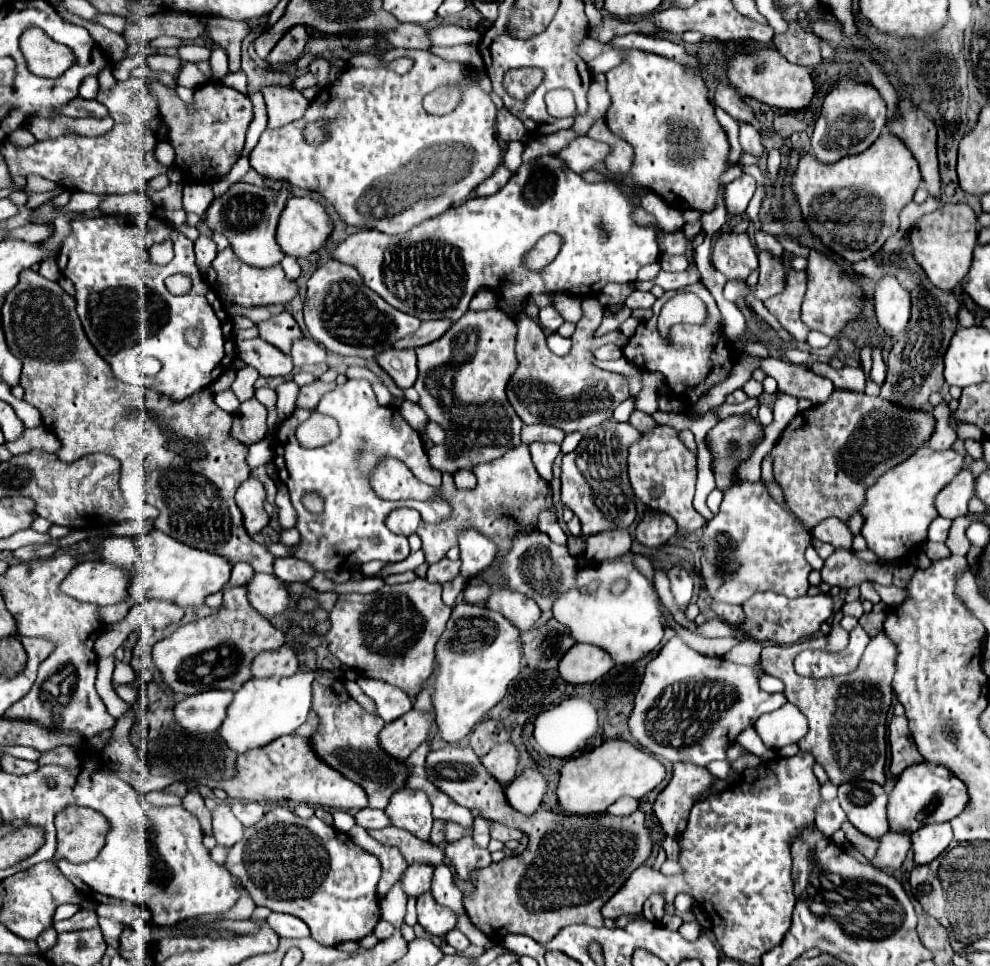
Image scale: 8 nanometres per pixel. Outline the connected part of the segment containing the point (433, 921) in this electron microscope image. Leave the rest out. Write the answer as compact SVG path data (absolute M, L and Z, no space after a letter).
M425 892L417 898L417 916L419 924L433 936L445 936L455 928L455 914L449 908L439 906L431 892Z

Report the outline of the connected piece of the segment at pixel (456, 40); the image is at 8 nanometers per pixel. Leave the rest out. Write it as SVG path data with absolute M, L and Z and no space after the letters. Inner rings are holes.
M439 26L439 28L427 28L429 30L429 42L437 46L455 46L455 44L477 44L481 34L477 30L465 30L459 26Z

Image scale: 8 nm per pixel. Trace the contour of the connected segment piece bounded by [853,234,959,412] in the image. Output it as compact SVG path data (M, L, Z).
M895 234L885 242L885 246L869 256L867 260L861 260L853 264L853 270L861 276L871 278L873 282L881 280L885 274L893 274L905 290L911 294L911 320L905 328L905 332L893 342L891 352L887 356L887 378L881 386L881 396L903 406L903 408L915 408L915 410L927 410L933 412L933 406L927 406L929 394L937 392L943 386L943 356L947 352L949 340L957 330L957 310L959 302L951 292L937 290L925 278L925 272L917 262L913 262L913 250L909 250L909 236L907 234Z

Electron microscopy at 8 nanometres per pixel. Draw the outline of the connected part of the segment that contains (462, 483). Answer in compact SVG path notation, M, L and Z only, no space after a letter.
M457 472L455 476L455 486L461 488L461 490L471 490L473 486L477 486L477 480L475 480L475 474L473 472Z

